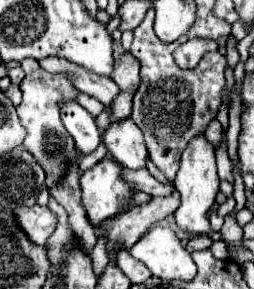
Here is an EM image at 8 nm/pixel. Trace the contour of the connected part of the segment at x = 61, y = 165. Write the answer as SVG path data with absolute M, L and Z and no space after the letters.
M42 68L26 74L24 80L20 82L20 88L22 88L22 104L18 106L18 116L20 116L20 122L26 130L24 146L34 154L38 164L46 170L46 184L50 188L64 176L68 160L72 160L76 156L74 140L66 132L66 128L60 120L58 102L62 98L76 100L76 96L80 92L72 86L68 76L54 76L54 74L48 74L46 70L42 70Z

